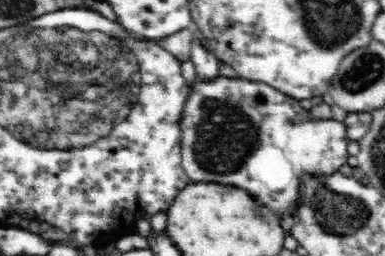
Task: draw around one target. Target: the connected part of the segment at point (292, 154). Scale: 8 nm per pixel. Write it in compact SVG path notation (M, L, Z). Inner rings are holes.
M195 75L189 85L180 120L182 168L192 183L219 180L246 190L259 204L273 211L281 220L287 212L293 215L301 200L305 177L331 176L348 162L349 137L344 123L333 119L315 119L299 101L262 82L241 77L199 78Z

